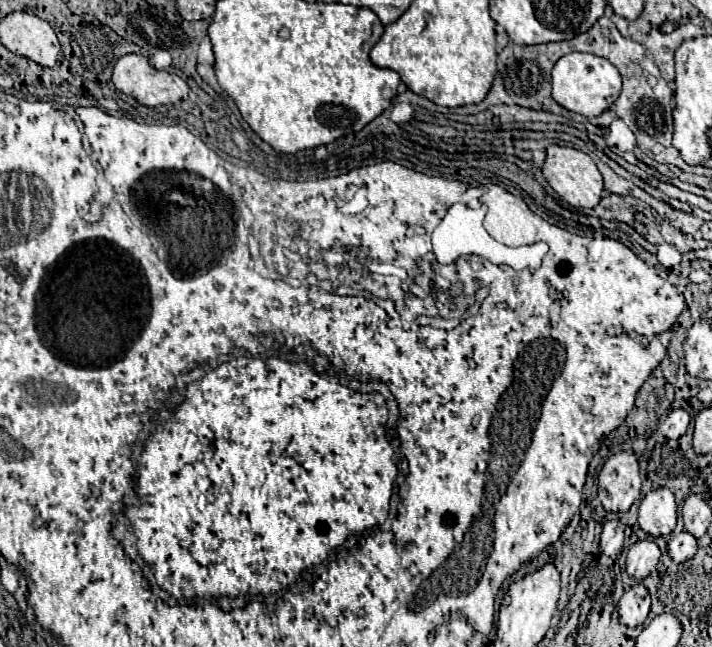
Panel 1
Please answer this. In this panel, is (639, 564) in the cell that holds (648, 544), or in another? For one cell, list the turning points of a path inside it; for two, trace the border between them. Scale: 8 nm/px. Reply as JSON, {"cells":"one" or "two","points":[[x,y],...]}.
{"cells":"one","points":[[644,555]]}

